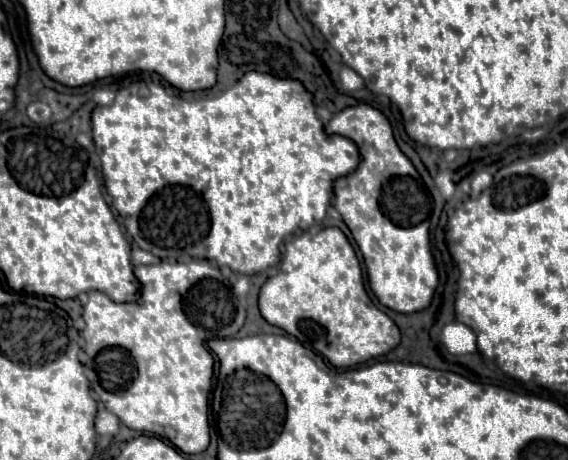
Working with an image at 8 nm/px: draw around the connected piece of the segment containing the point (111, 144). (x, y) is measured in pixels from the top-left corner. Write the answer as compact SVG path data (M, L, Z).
M255 71L245 73L231 89L227 89L219 97L197 99L191 103L181 101L179 97L167 95L165 89L159 85L151 87L149 93L143 93L143 95L133 93L131 89L121 89L121 91L117 91L115 101L111 105L95 107L91 119L93 119L93 141L95 141L95 151L101 159L105 189L111 195L113 207L121 215L133 243L137 247L141 247L143 251L153 253L161 261L183 261L189 257L215 259L217 265L227 265L227 267L231 267L231 271L239 271L245 275L253 275L269 265L277 265L281 241L287 235L291 235L293 231L301 229L301 223L303 223L303 231L313 225L319 225L323 221L327 205L331 201L333 181L341 175L351 173L359 163L359 151L351 139L341 137L341 135L329 137L323 131L323 125L315 115L315 105L311 101L311 95L303 89L303 85L299 81L277 79L273 75L255 73Z

